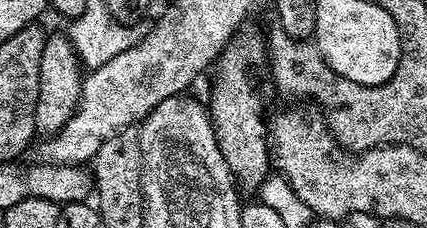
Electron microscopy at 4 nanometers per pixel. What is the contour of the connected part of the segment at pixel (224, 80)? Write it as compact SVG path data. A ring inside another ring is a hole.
M251 35L248 39L236 38L219 56L214 64L215 84L211 87L209 114L215 140L225 157L225 165L236 180L247 187L258 188L273 167L273 151L269 146L269 123L263 120L263 103L259 91L251 80L251 67L265 59L265 43L262 38Z

